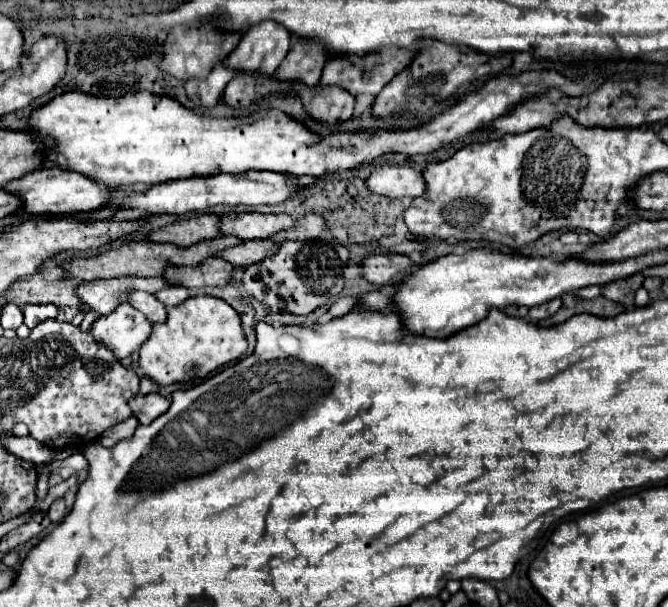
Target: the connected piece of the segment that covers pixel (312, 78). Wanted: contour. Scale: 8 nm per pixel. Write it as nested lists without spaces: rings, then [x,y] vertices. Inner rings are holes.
[[[294,37],[288,55],[272,77],[278,81],[300,81],[304,85],[316,87],[326,59],[328,49],[320,49],[316,41],[300,41]]]

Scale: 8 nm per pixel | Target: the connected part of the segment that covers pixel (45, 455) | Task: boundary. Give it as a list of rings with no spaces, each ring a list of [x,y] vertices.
[[[8,437],[8,439],[2,439],[2,443],[12,455],[16,455],[24,461],[30,461],[30,463],[52,463],[54,455],[56,455],[56,451],[48,449],[46,445],[38,443],[32,437],[22,437],[22,439]]]

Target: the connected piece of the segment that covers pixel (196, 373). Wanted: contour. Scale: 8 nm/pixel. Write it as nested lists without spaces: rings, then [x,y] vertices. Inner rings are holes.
[[[198,295],[182,305],[168,307],[168,321],[154,325],[152,335],[140,347],[140,369],[158,385],[172,385],[192,379],[206,379],[226,363],[244,357],[248,341],[242,331],[240,315],[222,299]]]

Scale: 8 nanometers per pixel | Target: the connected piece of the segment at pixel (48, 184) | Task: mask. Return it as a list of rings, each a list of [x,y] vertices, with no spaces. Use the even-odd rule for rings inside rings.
[[[38,169],[34,173],[26,173],[20,179],[10,181],[6,187],[12,195],[22,199],[22,211],[30,215],[66,215],[80,211],[94,211],[110,201],[110,189],[100,189],[100,185],[88,181],[88,177],[80,177],[80,173],[68,173],[64,169]]]

